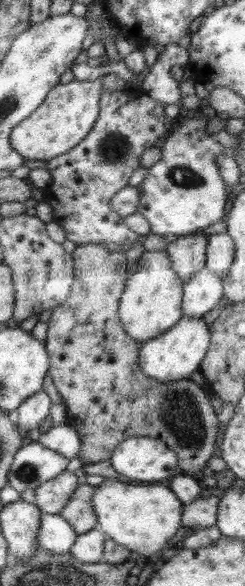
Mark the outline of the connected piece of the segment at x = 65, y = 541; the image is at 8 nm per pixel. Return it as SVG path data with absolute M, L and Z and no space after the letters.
M45 513L41 516L41 526L36 535L39 548L56 553L69 553L79 536L60 515Z

